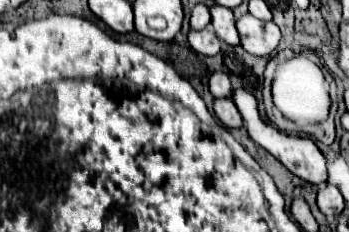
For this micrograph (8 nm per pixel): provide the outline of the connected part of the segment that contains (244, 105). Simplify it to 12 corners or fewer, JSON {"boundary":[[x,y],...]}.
{"boundary":[[245,89],[231,99],[255,143],[293,175],[321,185],[325,157],[311,139],[287,135],[259,117]]}

